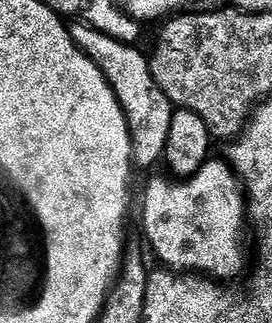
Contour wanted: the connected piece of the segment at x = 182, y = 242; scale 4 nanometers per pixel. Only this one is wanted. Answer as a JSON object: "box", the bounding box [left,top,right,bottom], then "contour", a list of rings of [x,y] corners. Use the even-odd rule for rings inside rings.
{"box":[141,160,247,279],"contour":[[[210,160],[204,168],[184,180],[164,182],[153,178],[145,186],[145,199],[141,202],[141,226],[151,249],[157,253],[162,267],[173,272],[196,272],[210,279],[237,278],[245,270],[245,218],[247,222],[247,191],[234,167],[225,162]]]}

